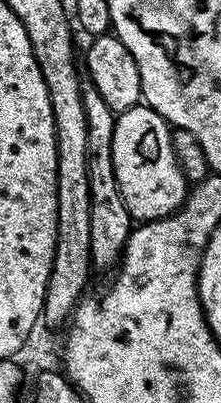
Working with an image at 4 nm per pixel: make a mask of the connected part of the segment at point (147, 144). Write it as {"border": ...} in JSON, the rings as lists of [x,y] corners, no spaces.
{"border":[[[139,105],[121,112],[114,121],[112,137],[112,161],[116,169],[116,181],[120,189],[120,197],[124,197],[124,205],[128,209],[131,220],[150,223],[154,219],[163,219],[174,214],[186,201],[188,184],[180,165],[176,161],[176,153],[172,149],[171,126],[160,113],[150,107]]]}

